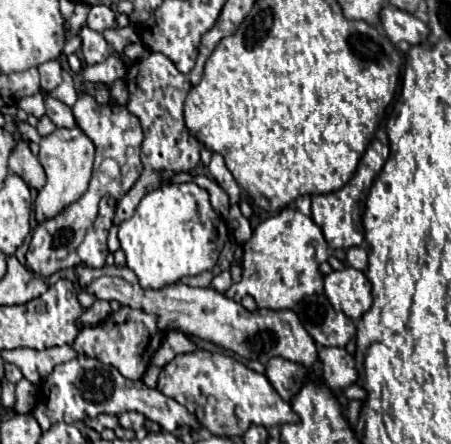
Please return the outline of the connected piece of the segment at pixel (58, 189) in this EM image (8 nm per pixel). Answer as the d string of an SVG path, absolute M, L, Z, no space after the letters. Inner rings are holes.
M22 122L16 126L16 132L22 132L22 136L30 142L36 142L40 146L40 164L46 170L46 184L38 190L36 198L36 218L38 222L48 220L56 216L64 206L76 202L80 198L90 182L92 176L92 162L94 162L94 144L92 140L76 126L76 128L56 128L50 136L38 136L36 132L28 134L28 124Z

